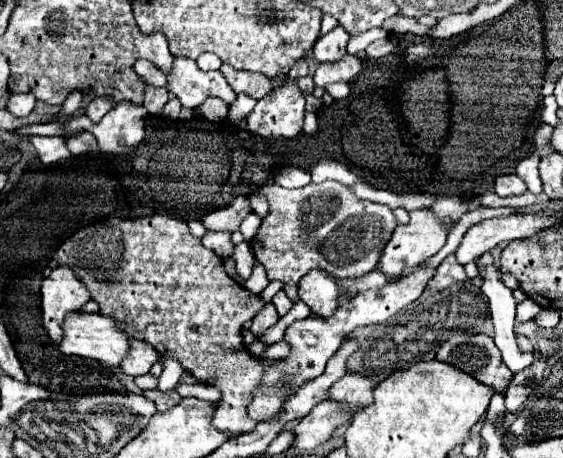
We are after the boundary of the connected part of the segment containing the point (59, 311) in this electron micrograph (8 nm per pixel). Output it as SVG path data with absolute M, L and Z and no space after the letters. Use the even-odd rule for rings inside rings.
M56 267L42 281L42 325L52 341L58 345L64 335L64 321L70 313L78 313L86 301L90 301L90 293L86 287L74 277L70 267Z

